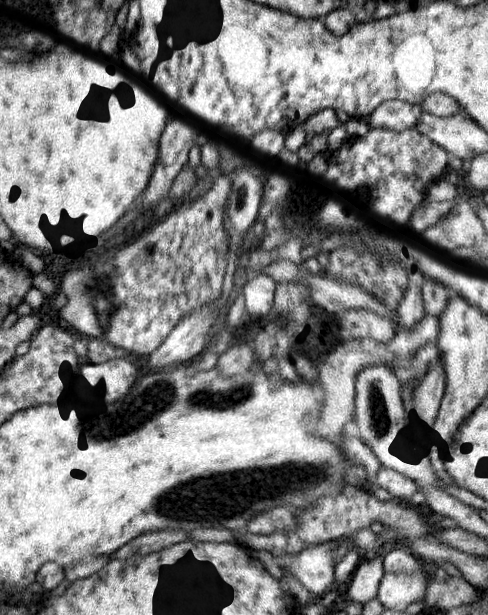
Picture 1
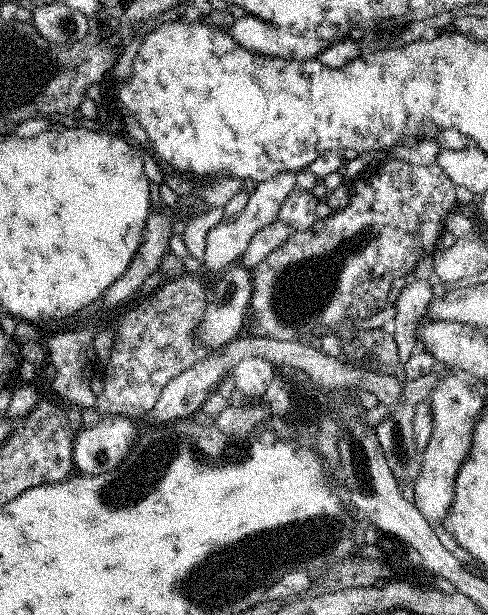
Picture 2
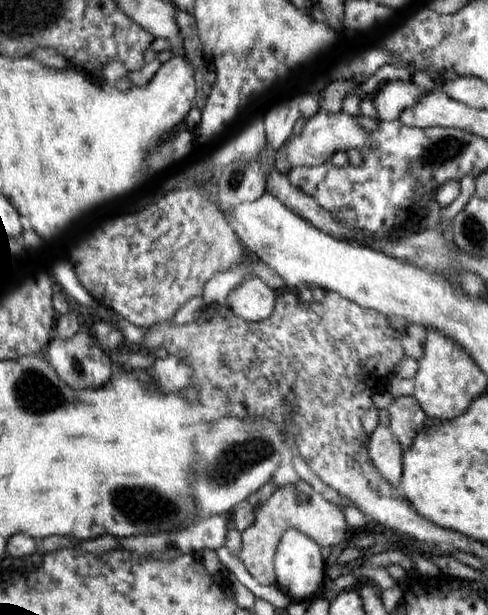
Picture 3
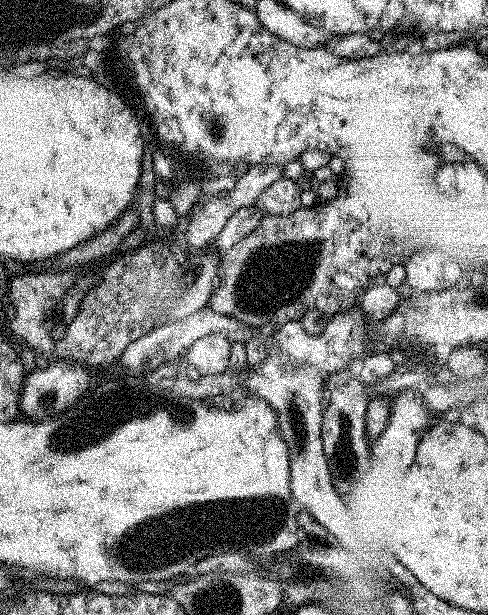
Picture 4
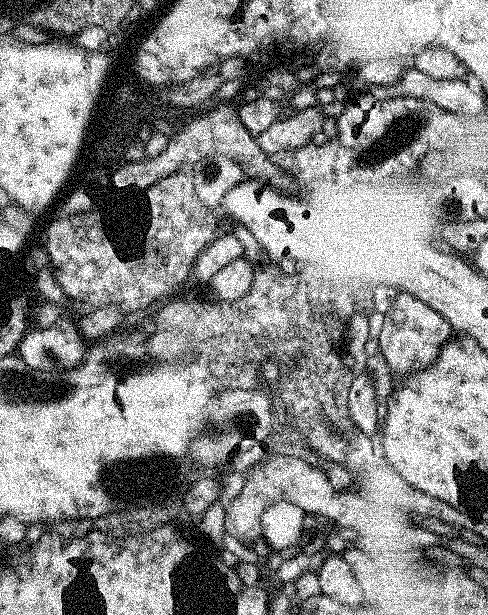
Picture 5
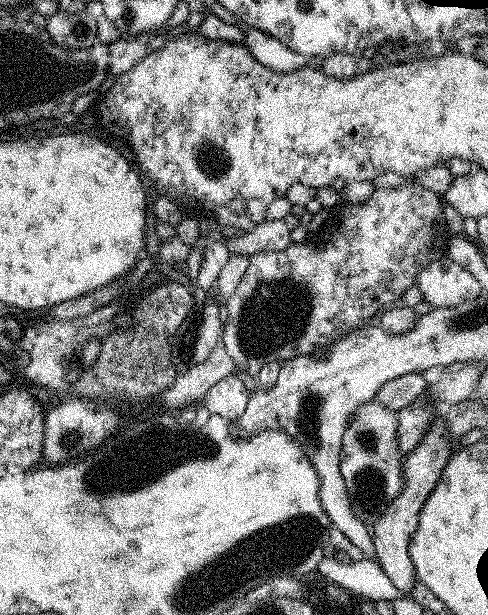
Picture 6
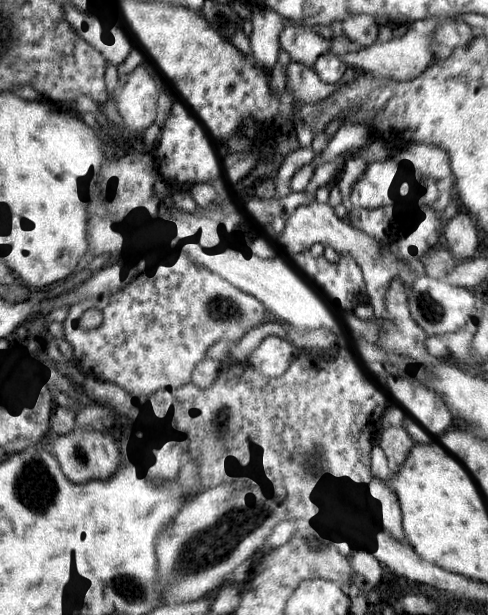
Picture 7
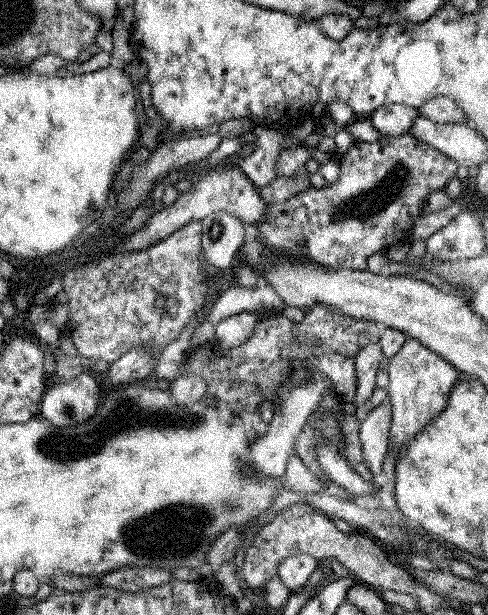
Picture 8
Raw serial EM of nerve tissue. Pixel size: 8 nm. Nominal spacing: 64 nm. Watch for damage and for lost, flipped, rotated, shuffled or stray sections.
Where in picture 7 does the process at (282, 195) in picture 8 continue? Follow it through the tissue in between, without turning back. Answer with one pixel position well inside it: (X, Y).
(321, 224)

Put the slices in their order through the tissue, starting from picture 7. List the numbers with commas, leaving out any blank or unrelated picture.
7, 3, 5, 8, 1, 2, 4, 6

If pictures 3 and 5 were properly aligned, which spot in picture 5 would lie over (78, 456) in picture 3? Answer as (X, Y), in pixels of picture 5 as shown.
(55, 443)

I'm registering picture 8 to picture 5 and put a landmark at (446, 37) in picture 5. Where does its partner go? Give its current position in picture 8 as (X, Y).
(445, 81)

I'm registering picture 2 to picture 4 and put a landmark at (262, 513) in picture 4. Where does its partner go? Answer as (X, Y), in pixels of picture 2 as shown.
(331, 526)

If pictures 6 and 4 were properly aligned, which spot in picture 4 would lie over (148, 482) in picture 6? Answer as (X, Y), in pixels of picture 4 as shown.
(116, 432)

